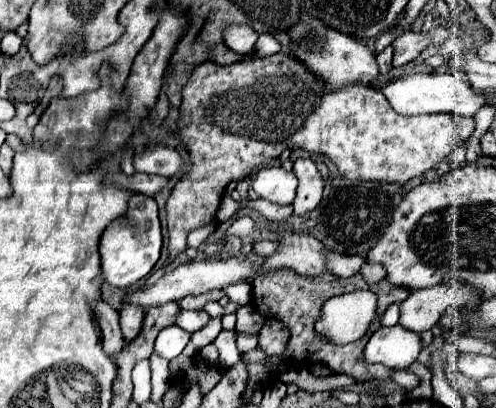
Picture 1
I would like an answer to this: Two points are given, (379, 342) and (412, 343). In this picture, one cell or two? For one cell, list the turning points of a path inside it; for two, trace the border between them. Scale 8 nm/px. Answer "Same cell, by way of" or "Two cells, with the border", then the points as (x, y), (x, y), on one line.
Same cell, by way of (395, 344)

